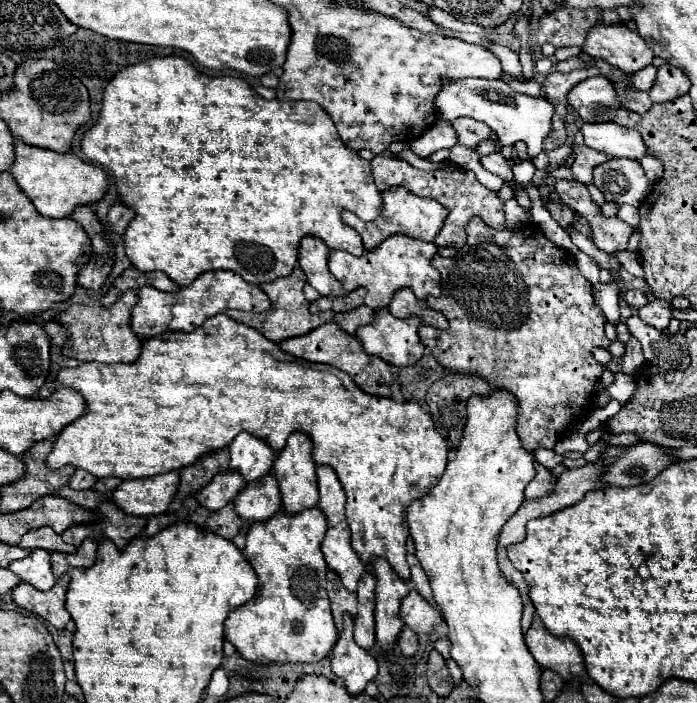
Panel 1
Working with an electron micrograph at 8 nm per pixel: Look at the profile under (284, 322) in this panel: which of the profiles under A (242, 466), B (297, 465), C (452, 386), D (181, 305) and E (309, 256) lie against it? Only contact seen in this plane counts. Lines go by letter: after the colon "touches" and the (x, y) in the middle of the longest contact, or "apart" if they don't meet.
A: apart
B: apart
C: apart
D: touches (252, 311)
E: touches (303, 272)

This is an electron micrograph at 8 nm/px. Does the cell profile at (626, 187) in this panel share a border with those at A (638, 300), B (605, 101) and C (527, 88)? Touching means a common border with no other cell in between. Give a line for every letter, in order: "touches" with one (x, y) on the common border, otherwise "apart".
A: apart
B: apart
C: apart

